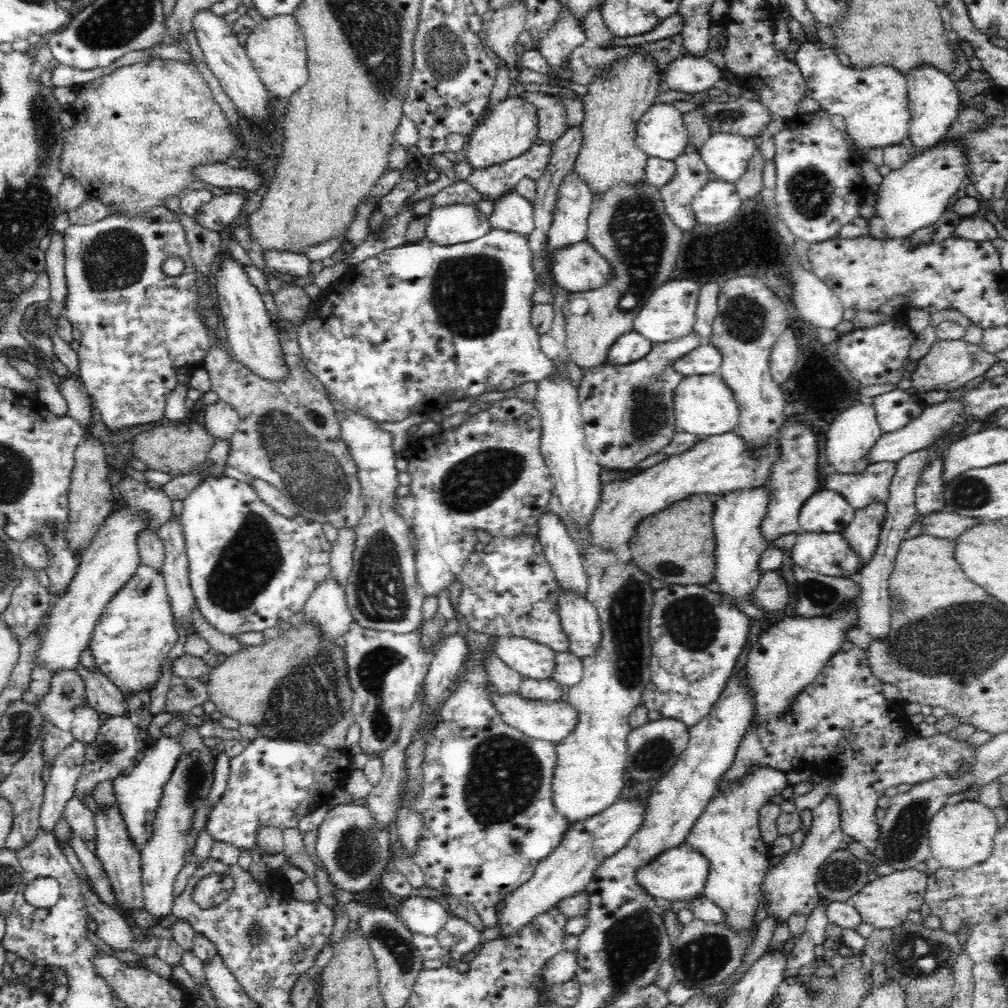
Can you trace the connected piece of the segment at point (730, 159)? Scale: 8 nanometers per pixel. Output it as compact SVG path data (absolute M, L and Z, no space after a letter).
M718 132L718 134L714 134L704 142L700 153L709 172L714 172L718 180L734 184L746 172L749 158L755 154L758 144L759 138L744 138L736 134Z

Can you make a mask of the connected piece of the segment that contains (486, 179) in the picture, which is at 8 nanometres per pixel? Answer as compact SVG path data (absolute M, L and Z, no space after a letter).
M538 141L518 158L474 169L465 180L472 184L483 200L494 202L503 194L514 191L518 181L524 177L537 181L544 174L551 153L550 145Z

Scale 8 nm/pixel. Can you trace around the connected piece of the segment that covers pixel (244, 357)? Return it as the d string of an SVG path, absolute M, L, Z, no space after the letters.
M226 255L214 274L214 295L217 298L217 312L226 328L226 339L234 358L252 370L252 373L270 381L284 380L289 373L285 363L277 330L268 315L262 293L250 283L244 265L234 257Z

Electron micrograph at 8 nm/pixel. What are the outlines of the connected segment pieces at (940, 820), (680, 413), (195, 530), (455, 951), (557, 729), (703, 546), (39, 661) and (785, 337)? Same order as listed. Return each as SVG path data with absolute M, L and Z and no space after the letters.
M964 800L953 805L944 805L932 817L927 828L930 839L931 856L942 868L964 871L984 862L992 854L994 836L998 832L998 820L994 811L980 801Z
M721 375L686 376L678 383L674 394L673 409L677 431L697 434L703 438L735 430L739 422L739 406L734 393Z
M208 475L198 486L190 492L182 501L183 512L181 524L185 539L185 550L187 553L189 583L195 598L195 605L198 611L204 616L207 623L215 630L226 636L238 636L246 632L263 632L267 628L275 628L279 622L289 622L289 619L298 612L301 612L305 602L319 582L331 576L331 551L332 545L328 542L322 526L317 521L304 518L304 514L296 518L287 518L278 512L275 512L270 506L267 506L256 490L246 482L228 478L227 475Z
M449 917L444 928L435 934L444 951L449 951L455 958L474 950L480 942L480 931L470 922L460 917Z
M490 683L487 684L487 693L504 723L536 740L557 743L559 740L566 738L575 729L578 722L576 710L565 700L552 702L528 700L522 698L519 693L498 693L492 689Z
M694 494L674 502L668 509L644 518L628 545L631 562L652 578L672 584L708 585L715 578L716 537L712 516L716 510L714 494Z
M118 505L97 531L94 541L87 547L67 591L48 612L46 626L35 650L33 666L45 666L52 674L60 670L72 670L79 663L80 654L91 641L95 627L103 616L111 598L138 570L140 550L138 534L152 530L150 514L142 510L126 509Z
M790 327L777 338L769 356L769 371L776 384L782 384L790 378L798 354L798 340Z

